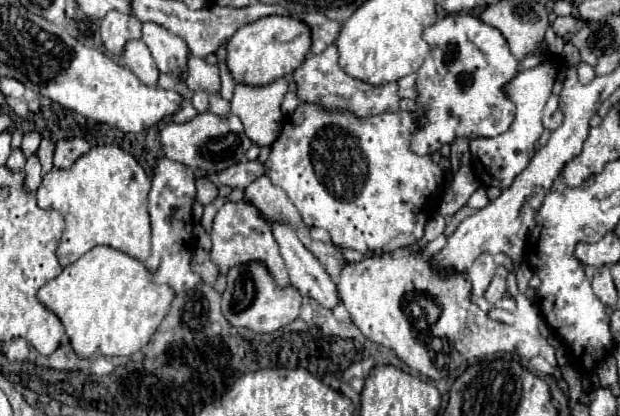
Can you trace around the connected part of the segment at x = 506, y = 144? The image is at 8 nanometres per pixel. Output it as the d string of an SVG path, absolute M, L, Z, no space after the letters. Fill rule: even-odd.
M548 57L540 65L518 73L504 87L506 97L516 105L516 119L514 119L512 127L504 135L500 135L500 137L492 137L492 139L474 137L474 139L470 139L470 153L472 153L472 157L476 157L484 165L484 169L492 177L492 185L494 187L508 189L510 183L514 181L514 177L522 169L526 169L526 165L534 157L534 153L536 153L536 141L540 139L540 135L544 131L544 127L542 127L542 109L544 109L548 97L552 95L552 85L556 81L558 67L560 65L556 63L556 59Z

